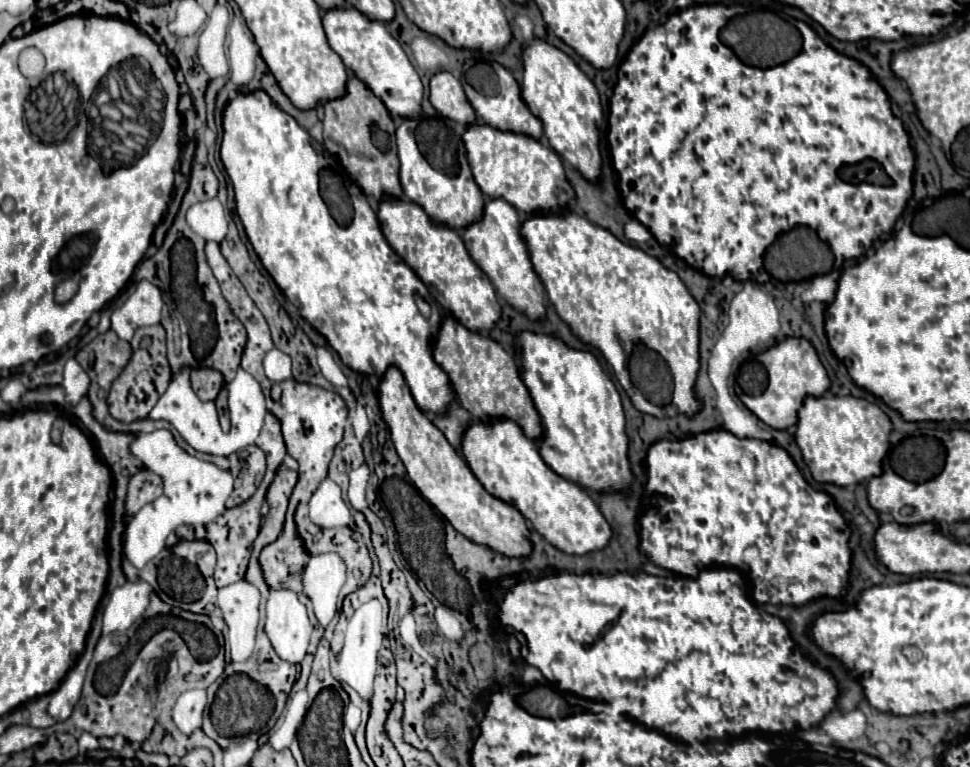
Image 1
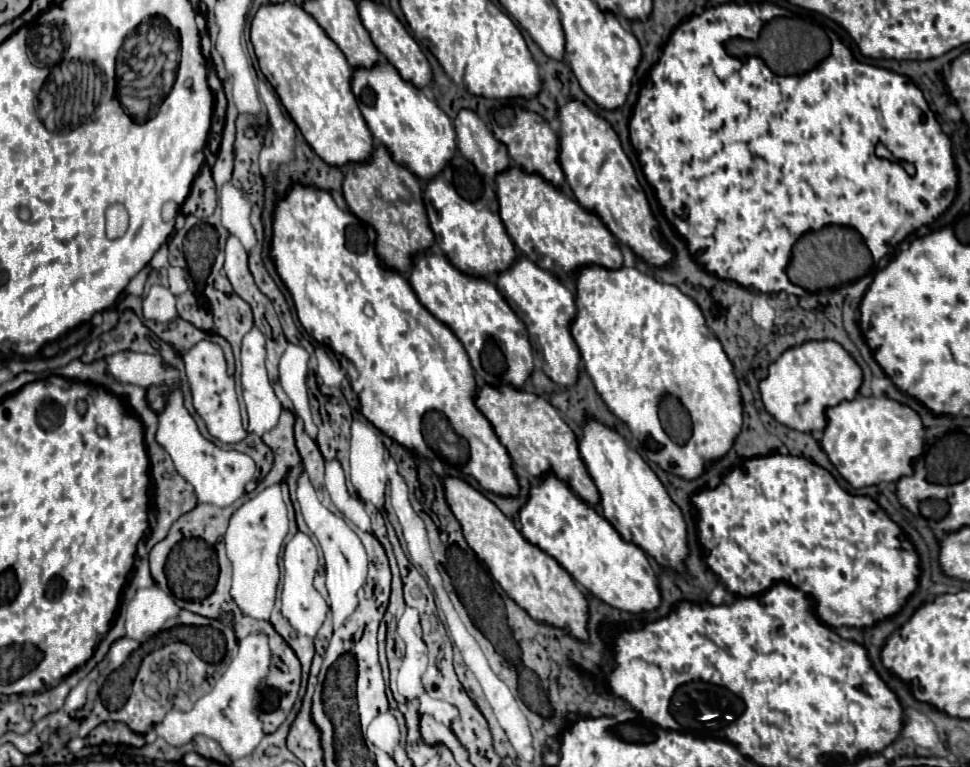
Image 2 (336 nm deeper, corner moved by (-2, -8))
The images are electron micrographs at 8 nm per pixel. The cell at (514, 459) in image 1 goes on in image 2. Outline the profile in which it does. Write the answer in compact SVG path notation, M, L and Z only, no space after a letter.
M547 474L537 488L531 488L529 502L519 512L521 522L521 534L535 546L539 546L543 552L551 554L581 586L585 586L593 596L603 600L605 604L625 610L625 612L653 612L661 604L661 590L659 590L659 578L647 558L647 554L625 540L621 540L619 532L589 504L585 504L577 494L573 494L565 482L557 480L553 474Z

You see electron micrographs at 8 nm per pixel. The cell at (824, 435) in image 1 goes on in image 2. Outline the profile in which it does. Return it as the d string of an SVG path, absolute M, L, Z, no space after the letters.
M857 396L851 402L841 402L827 410L827 428L821 438L821 448L827 452L833 466L839 470L839 474L853 486L853 488L865 488L881 482L897 482L901 476L913 474L913 460L923 454L925 446L925 428L921 422L921 416L891 398L877 398L877 396Z

